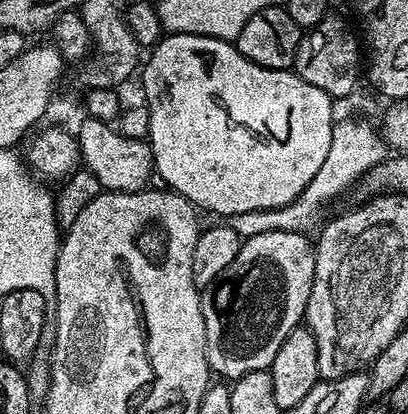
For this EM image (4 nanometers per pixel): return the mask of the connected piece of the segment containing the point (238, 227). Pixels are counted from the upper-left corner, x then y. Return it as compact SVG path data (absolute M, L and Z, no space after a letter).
M349 118L346 121L334 122L331 128L331 137L328 154L321 163L320 170L306 185L305 190L293 203L283 209L262 209L261 211L241 212L239 215L223 217L219 212L200 210L196 217L200 232L210 231L214 227L227 224L233 227L242 240L261 235L268 231L285 230L294 233L306 234L320 224L320 217L325 207L337 197L341 196L350 186L356 186L365 174L373 167L386 161L389 149L382 136L367 123Z

